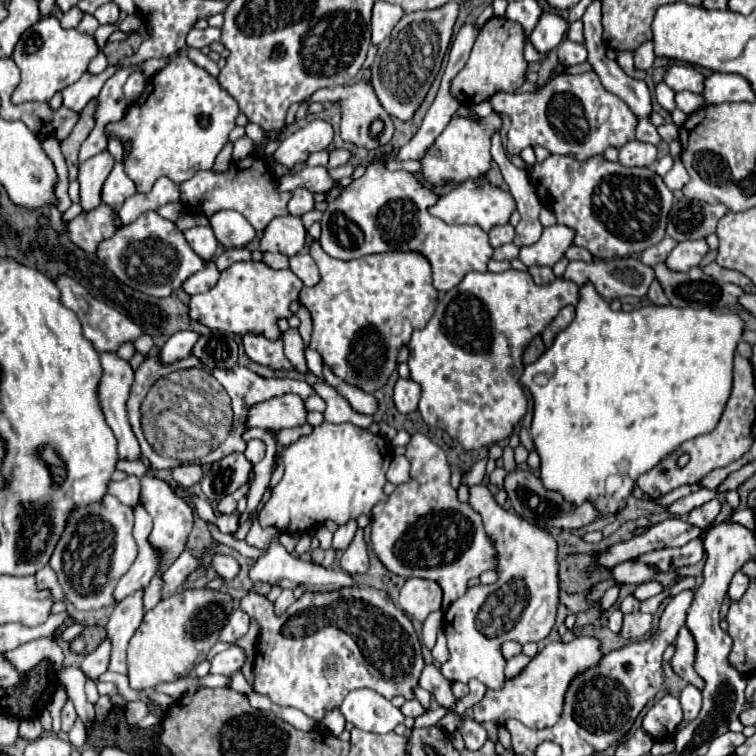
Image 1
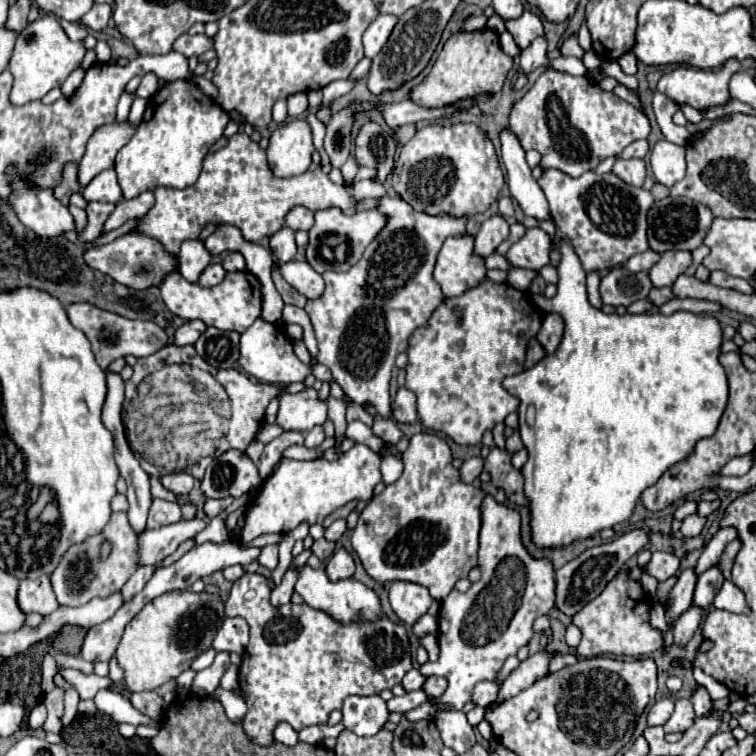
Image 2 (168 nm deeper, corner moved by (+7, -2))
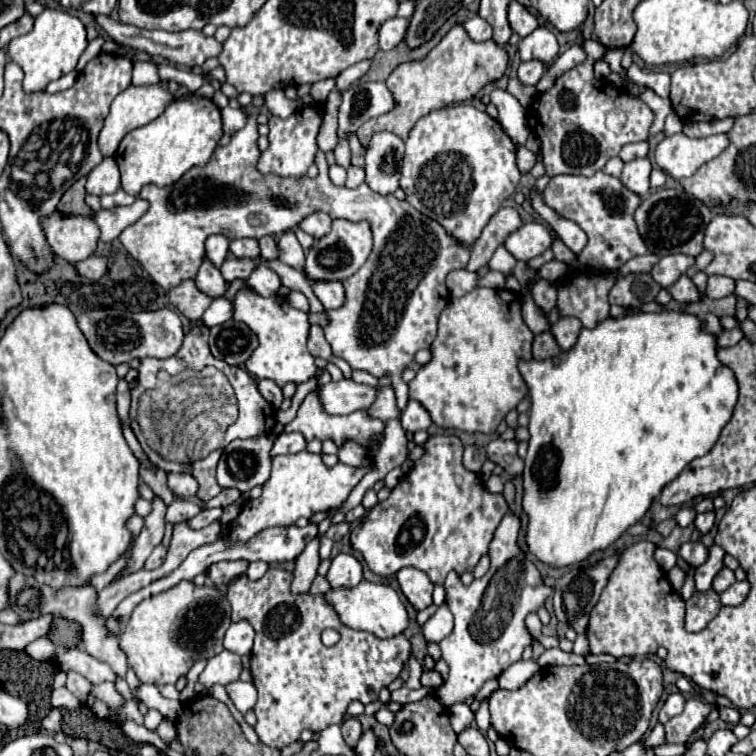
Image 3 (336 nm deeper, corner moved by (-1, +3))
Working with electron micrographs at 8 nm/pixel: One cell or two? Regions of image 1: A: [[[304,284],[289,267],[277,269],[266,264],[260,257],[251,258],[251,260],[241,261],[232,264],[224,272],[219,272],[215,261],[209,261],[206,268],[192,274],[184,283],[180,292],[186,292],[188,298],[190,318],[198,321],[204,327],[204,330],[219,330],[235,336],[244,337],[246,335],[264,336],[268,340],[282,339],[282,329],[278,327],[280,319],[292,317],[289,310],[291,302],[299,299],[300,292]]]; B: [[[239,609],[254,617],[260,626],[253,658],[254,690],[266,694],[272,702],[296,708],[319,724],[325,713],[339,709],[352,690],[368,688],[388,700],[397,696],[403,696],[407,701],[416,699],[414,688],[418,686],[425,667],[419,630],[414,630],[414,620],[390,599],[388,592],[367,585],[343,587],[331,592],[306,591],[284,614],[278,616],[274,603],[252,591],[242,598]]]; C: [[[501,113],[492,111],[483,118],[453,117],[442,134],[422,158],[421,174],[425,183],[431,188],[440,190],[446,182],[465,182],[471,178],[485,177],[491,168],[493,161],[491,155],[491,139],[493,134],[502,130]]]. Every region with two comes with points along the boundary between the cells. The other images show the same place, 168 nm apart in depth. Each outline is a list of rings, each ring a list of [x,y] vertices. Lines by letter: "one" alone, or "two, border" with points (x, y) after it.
A: two, border (221, 273), (217, 282), (211, 287), (188, 298)
B: one
C: one

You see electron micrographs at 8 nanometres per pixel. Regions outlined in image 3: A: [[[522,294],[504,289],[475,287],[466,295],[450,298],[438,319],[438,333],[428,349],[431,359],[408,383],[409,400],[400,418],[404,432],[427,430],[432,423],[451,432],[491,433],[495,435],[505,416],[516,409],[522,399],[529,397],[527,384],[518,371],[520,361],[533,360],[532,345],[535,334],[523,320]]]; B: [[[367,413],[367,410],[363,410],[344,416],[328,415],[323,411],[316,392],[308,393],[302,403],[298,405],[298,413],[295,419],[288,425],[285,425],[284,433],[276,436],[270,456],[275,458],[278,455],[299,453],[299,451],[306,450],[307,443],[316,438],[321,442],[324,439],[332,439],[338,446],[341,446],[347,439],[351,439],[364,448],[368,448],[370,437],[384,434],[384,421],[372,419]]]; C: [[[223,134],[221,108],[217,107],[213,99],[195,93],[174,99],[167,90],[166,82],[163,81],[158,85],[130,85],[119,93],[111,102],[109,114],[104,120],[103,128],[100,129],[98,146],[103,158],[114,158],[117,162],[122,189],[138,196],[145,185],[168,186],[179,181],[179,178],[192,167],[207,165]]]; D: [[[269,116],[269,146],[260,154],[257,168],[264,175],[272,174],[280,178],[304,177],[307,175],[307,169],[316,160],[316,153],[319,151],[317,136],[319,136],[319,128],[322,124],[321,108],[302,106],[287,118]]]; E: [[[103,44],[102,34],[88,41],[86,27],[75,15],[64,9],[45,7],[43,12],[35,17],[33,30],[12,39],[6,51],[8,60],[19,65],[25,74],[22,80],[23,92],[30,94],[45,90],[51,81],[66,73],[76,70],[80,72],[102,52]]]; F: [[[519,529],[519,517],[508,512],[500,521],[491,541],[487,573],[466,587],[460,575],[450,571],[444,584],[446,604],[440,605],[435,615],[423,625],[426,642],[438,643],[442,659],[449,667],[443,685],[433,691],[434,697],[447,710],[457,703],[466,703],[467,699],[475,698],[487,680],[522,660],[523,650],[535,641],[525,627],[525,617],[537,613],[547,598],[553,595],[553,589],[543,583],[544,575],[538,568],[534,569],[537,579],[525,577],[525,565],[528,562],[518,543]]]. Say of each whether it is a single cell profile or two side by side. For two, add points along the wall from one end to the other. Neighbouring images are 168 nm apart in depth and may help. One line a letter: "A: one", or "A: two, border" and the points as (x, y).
A: two, border (409, 400), (416, 400), (427, 411), (432, 422)
B: two, border (284, 432), (300, 432), (307, 442)
C: two, border (173, 98), (155, 118), (142, 126), (132, 129), (120, 141), (114, 152), (114, 157)
D: one
E: two, border (88, 41), (78, 58), (76, 69)
F: two, border (446, 604), (452, 615), (453, 625), (449, 634), (438, 643)

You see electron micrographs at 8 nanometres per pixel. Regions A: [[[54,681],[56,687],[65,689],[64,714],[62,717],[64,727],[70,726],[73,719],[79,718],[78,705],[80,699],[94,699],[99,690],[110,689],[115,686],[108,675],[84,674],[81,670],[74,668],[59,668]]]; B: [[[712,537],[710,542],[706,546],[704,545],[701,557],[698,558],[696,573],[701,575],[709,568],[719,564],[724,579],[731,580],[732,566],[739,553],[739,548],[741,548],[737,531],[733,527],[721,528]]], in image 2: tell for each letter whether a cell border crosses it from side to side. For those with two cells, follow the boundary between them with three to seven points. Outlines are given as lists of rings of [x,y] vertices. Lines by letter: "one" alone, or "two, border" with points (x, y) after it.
A: two, border (57, 673), (71, 686), (80, 698)
B: two, border (737, 539), (733, 539), (723, 548), (719, 563)

